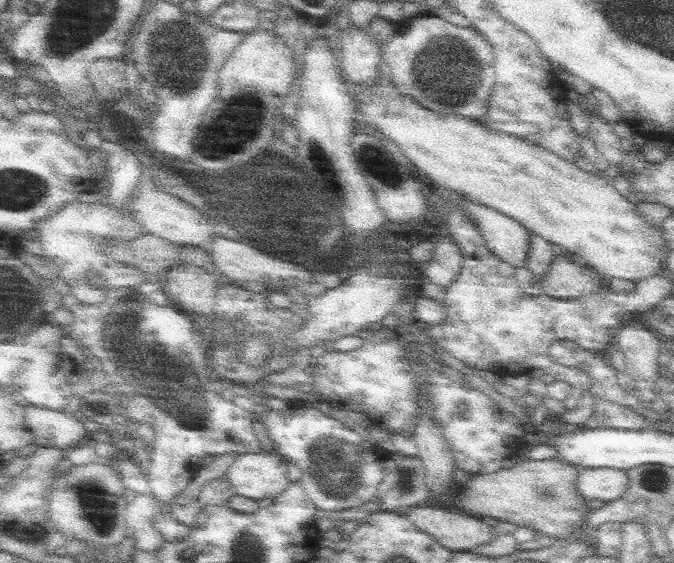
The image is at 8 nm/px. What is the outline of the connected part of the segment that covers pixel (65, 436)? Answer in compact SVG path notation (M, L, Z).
M33 405L26 406L25 413L26 424L36 438L33 447L54 447L66 452L91 436L73 413Z

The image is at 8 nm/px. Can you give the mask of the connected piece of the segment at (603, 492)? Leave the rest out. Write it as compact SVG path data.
M585 468L577 476L577 489L586 500L610 502L617 500L629 487L629 476L625 470L613 468Z

